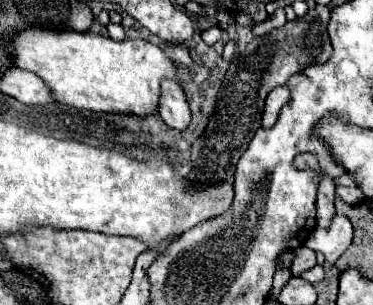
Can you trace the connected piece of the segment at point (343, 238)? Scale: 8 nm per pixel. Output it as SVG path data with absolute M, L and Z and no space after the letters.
M335 214L329 228L315 230L313 236L305 240L305 246L311 250L321 250L325 254L325 260L335 264L335 260L349 248L353 240L353 228L347 216Z

